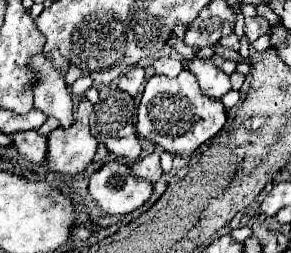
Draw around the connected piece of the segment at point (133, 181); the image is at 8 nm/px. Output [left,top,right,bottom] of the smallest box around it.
[88,160,154,214]

